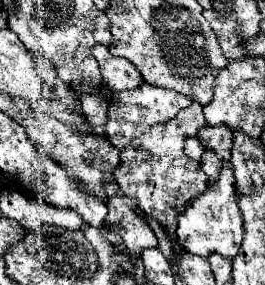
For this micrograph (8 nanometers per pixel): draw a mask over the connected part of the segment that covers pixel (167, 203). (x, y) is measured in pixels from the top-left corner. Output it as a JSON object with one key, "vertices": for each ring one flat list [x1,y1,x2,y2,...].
{"vertices":[[192,102,192,106,182,110,176,118,156,126,134,126,130,122,114,120,108,120,106,124,106,136,120,150,120,166,114,172,120,192,124,196,134,196,140,202,140,208,160,222,170,242,174,244,176,254,184,252,174,232,178,216,186,210,190,200,194,200,208,188,202,166,184,154,184,140,198,134,202,126,206,126,206,120,202,118,202,106,198,102]]}

